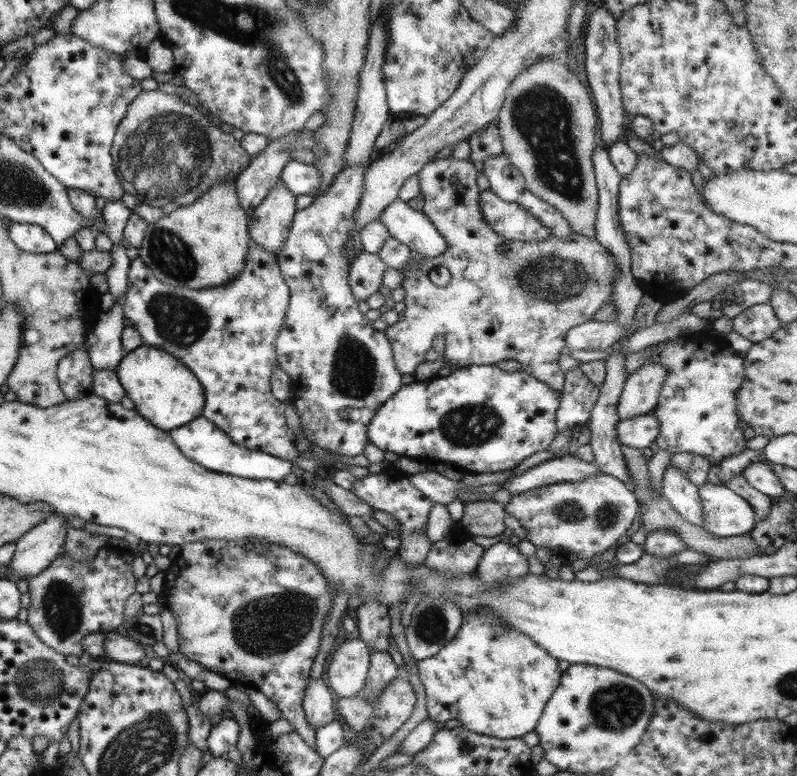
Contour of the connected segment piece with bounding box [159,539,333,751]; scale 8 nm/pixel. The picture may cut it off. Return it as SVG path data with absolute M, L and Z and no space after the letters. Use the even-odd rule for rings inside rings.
M204 539L198 542L183 544L179 550L179 556L171 562L169 569L164 574L164 586L159 597L164 602L164 606L171 612L176 622L178 650L183 657L191 660L193 663L202 665L203 668L227 678L233 685L242 685L257 692L260 692L269 699L276 709L279 709L283 719L292 724L293 731L298 733L303 742L313 749L317 750L317 738L314 736L314 728L306 721L304 710L302 709L302 698L305 687L309 681L309 670L313 659L318 652L319 634L323 630L323 624L328 620L328 613L331 608L333 597L327 592L325 578L321 575L320 570L309 563L307 559L295 553L291 553L287 547L273 545L257 541L257 539L242 539L237 541L225 541Z

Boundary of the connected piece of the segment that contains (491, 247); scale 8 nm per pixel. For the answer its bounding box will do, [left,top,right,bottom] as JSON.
[382,156,618,392]

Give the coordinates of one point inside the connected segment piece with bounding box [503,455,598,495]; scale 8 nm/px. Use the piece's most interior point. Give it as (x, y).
(567, 468)

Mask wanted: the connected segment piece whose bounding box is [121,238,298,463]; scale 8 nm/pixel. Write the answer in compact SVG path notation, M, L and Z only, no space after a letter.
M250 238L243 268L230 281L224 285L192 289L171 286L157 280L145 263L136 257L129 261L126 283L127 290L121 305L123 315L132 322L143 345L174 356L195 375L204 390L202 417L239 446L266 452L290 463L297 460L293 431L285 423L282 402L271 396L268 379L268 374L277 367L274 338L281 325L285 324L285 310L289 300L289 287L281 276L276 258Z

